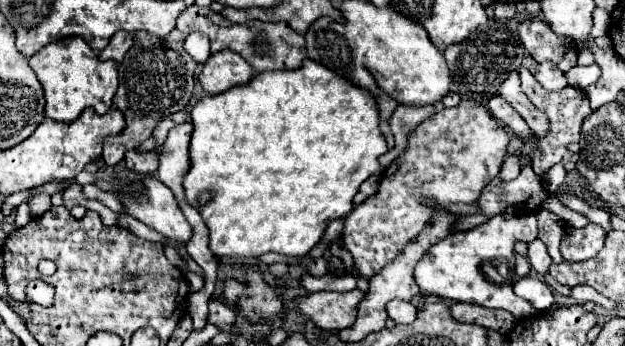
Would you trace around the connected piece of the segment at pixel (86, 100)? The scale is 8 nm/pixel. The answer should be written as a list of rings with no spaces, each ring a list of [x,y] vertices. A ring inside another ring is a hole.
[[[67,36],[59,42],[47,44],[29,58],[29,66],[45,90],[45,116],[51,120],[73,122],[85,108],[105,114],[113,104],[113,96],[117,92],[117,62],[99,60],[89,44],[79,36]]]

